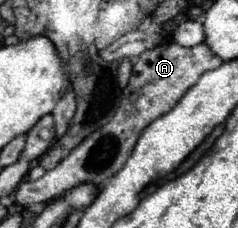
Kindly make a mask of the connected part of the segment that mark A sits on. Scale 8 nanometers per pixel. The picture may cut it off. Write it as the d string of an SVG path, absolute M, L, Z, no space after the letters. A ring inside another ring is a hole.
M176 42L168 46L158 46L152 50L146 50L132 58L132 78L130 88L126 86L120 94L120 108L116 116L104 124L104 128L98 128L90 136L86 136L56 168L48 170L38 180L24 180L16 188L16 204L22 208L28 208L38 202L50 202L60 198L64 192L68 192L74 186L80 184L94 184L98 190L102 190L108 180L124 166L128 160L132 148L138 142L140 132L156 118L166 114L176 106L176 102L186 94L190 86L196 84L196 80L222 64L220 56L216 56L206 44L198 44L192 48L184 48Z

